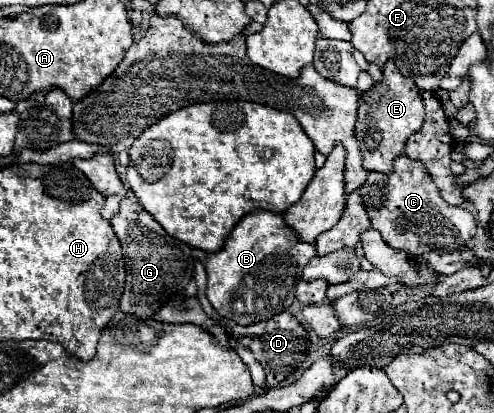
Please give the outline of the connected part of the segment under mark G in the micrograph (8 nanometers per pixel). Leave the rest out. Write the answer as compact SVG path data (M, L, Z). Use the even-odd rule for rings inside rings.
M128 196L128 200L122 200L120 212L110 220L124 256L126 266L126 284L120 298L118 310L124 314L134 314L138 318L152 318L162 304L168 300L168 296L182 292L188 282L194 276L194 248L168 236L164 228L140 208L136 196Z

